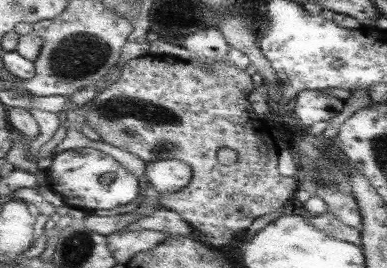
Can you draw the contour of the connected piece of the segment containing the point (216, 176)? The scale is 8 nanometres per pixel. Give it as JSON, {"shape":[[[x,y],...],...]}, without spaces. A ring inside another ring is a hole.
{"shape":[[[146,54],[142,57],[127,60],[122,66],[120,77],[113,84],[107,85],[99,96],[96,96],[89,102],[88,109],[84,115],[85,123],[101,136],[101,140],[105,142],[105,144],[111,144],[111,146],[115,146],[115,148],[121,148],[121,150],[131,152],[131,154],[139,156],[139,158],[146,163],[172,158],[173,160],[180,160],[188,164],[192,168],[192,179],[189,181],[189,184],[177,192],[167,192],[167,194],[158,193],[157,196],[163,203],[165,209],[177,212],[190,226],[197,228],[199,232],[205,234],[207,243],[212,248],[219,248],[219,246],[227,246],[227,244],[237,241],[238,238],[248,230],[255,218],[265,216],[265,214],[271,214],[271,212],[277,212],[279,208],[283,208],[283,204],[285,204],[297,190],[297,179],[295,176],[285,177],[278,171],[277,156],[279,156],[279,152],[277,151],[277,139],[269,132],[270,125],[257,117],[257,113],[253,111],[251,103],[249,103],[247,99],[249,94],[256,88],[256,84],[251,80],[251,75],[249,75],[245,69],[237,68],[225,61],[213,61],[210,67],[211,70],[207,72],[206,69],[193,66],[193,64],[188,61],[167,55],[155,56],[153,54]],[[220,148],[231,148],[231,150],[235,150],[235,152],[237,152],[237,160],[235,160],[233,164],[220,164],[216,157]]]}

